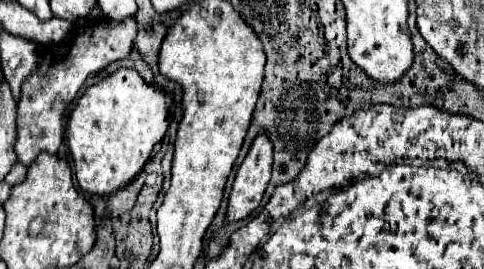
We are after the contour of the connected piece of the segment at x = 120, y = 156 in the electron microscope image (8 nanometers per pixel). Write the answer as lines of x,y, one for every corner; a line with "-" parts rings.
120,68
90,86
68,116
68,148
78,186
84,192
108,196
126,188
150,160
154,146
168,130
170,96
146,84
136,70

